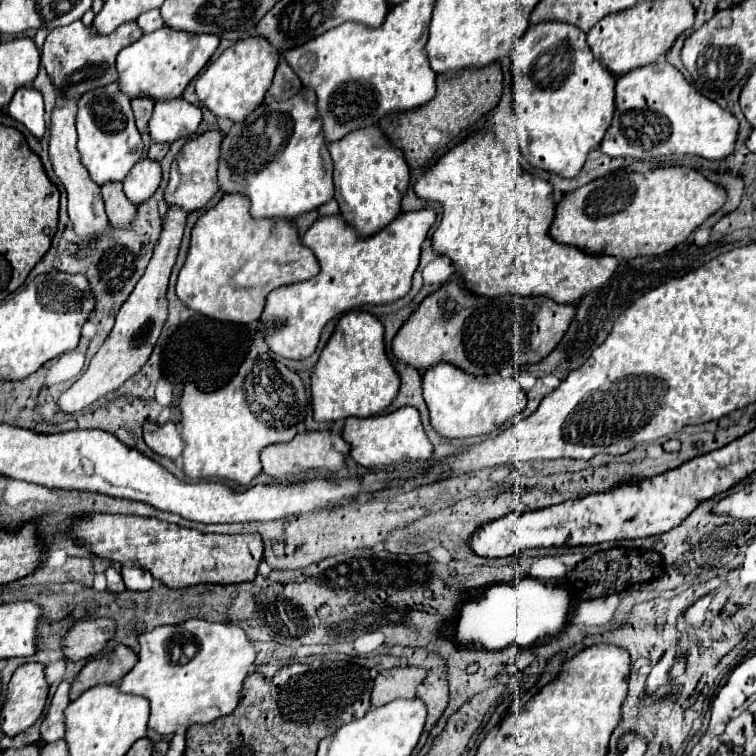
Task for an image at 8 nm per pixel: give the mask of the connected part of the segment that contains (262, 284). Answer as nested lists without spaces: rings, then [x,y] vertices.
[[[225,195],[213,209],[199,217],[191,231],[189,255],[177,279],[177,297],[185,307],[209,319],[229,323],[255,323],[263,311],[265,297],[273,289],[311,279],[317,273],[319,263],[315,255],[301,245],[293,223],[257,223],[257,219],[249,215],[249,199],[241,199],[239,195]]]

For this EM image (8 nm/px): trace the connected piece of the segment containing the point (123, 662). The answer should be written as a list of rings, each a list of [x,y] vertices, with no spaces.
[[[117,645],[111,653],[89,661],[73,681],[71,699],[77,699],[87,689],[99,683],[119,683],[137,663],[137,653],[125,645]]]

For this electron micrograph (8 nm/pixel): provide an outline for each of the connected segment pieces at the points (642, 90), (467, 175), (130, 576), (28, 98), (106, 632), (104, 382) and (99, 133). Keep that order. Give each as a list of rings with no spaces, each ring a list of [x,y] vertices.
[[[667,61],[651,63],[629,75],[621,75],[615,87],[615,115],[601,151],[609,157],[665,157],[665,155],[697,155],[709,161],[721,161],[733,155],[739,133],[737,119],[721,109],[715,101],[697,93],[693,85]]]
[[[491,133],[469,137],[461,145],[453,147],[415,183],[415,195],[419,199],[437,201],[443,207],[443,219],[431,239],[433,251],[451,259],[455,273],[463,279],[467,291],[487,299],[521,295],[547,297],[555,303],[577,305],[583,297],[599,291],[613,277],[619,263],[615,257],[589,257],[575,247],[555,243],[547,235],[555,215],[555,203],[551,201],[549,193],[551,185],[527,173],[521,167],[521,161],[515,161]]]
[[[129,567],[129,569],[121,569],[121,575],[123,575],[123,581],[125,581],[125,587],[131,589],[131,591],[149,591],[155,583],[153,575],[141,567]]]
[[[21,87],[17,91],[17,95],[13,95],[9,107],[7,107],[9,115],[23,123],[33,137],[41,139],[47,131],[45,127],[45,111],[43,111],[43,95],[39,91],[35,91],[33,87]]]
[[[85,619],[75,623],[63,639],[65,657],[71,661],[87,659],[97,655],[107,641],[115,635],[117,623],[113,619]]]
[[[169,207],[167,219],[163,223],[163,233],[157,241],[157,247],[153,251],[153,257],[151,257],[143,277],[139,279],[137,287],[133,289],[133,293],[129,295],[129,299],[123,303],[121,311],[117,313],[117,321],[115,321],[113,331],[109,333],[109,337],[105,339],[101,349],[91,359],[87,371],[59,397],[59,401],[57,401],[59,413],[71,415],[71,413],[83,411],[91,403],[99,401],[101,397],[119,391],[125,385],[125,381],[131,379],[135,373],[139,373],[139,369],[149,359],[149,355],[151,355],[151,351],[157,343],[157,337],[161,333],[161,327],[167,319],[165,291],[167,291],[171,269],[175,265],[175,253],[179,251],[179,243],[181,243],[181,237],[183,237],[185,219],[187,219],[185,211]]]
[[[117,83],[101,87],[101,91],[91,91],[89,95],[83,95],[79,99],[77,133],[81,163],[97,185],[123,181],[125,175],[129,175],[129,171],[133,169],[133,165],[139,161],[143,151],[143,141],[135,127],[131,101],[127,99],[127,95],[121,95]]]

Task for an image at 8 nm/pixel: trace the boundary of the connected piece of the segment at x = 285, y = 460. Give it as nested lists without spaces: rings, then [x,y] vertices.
[[[313,431],[313,433],[297,435],[293,443],[265,447],[265,451],[261,451],[261,463],[263,463],[263,471],[271,479],[279,483],[291,483],[291,481],[297,481],[299,475],[305,475],[309,471],[325,469],[329,473],[339,473],[345,467],[345,457],[349,455],[349,451],[351,447],[349,443],[343,441],[341,435],[331,433],[331,431]]]

